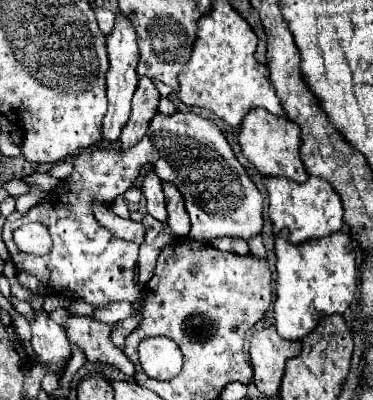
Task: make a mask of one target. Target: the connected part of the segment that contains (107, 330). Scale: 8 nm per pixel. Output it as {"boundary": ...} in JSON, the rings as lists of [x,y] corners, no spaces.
{"boundary":[[[69,315],[67,321],[67,339],[69,343],[79,345],[87,361],[91,363],[103,363],[103,365],[115,365],[125,377],[133,379],[133,363],[127,359],[123,351],[119,351],[111,339],[111,325],[97,323],[93,317],[73,317]]]}

